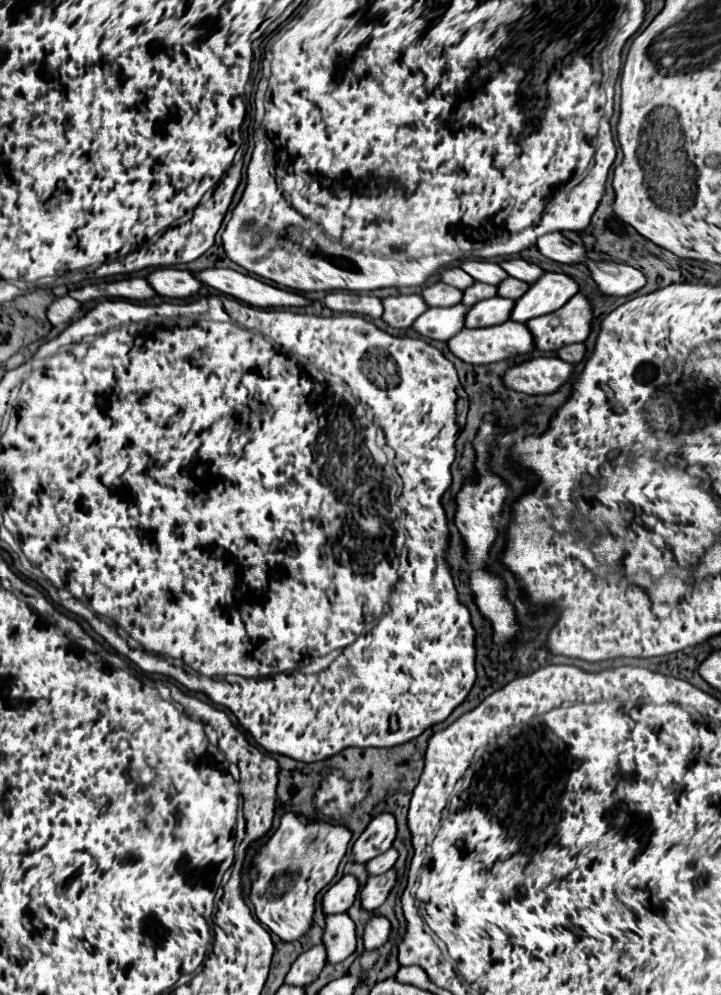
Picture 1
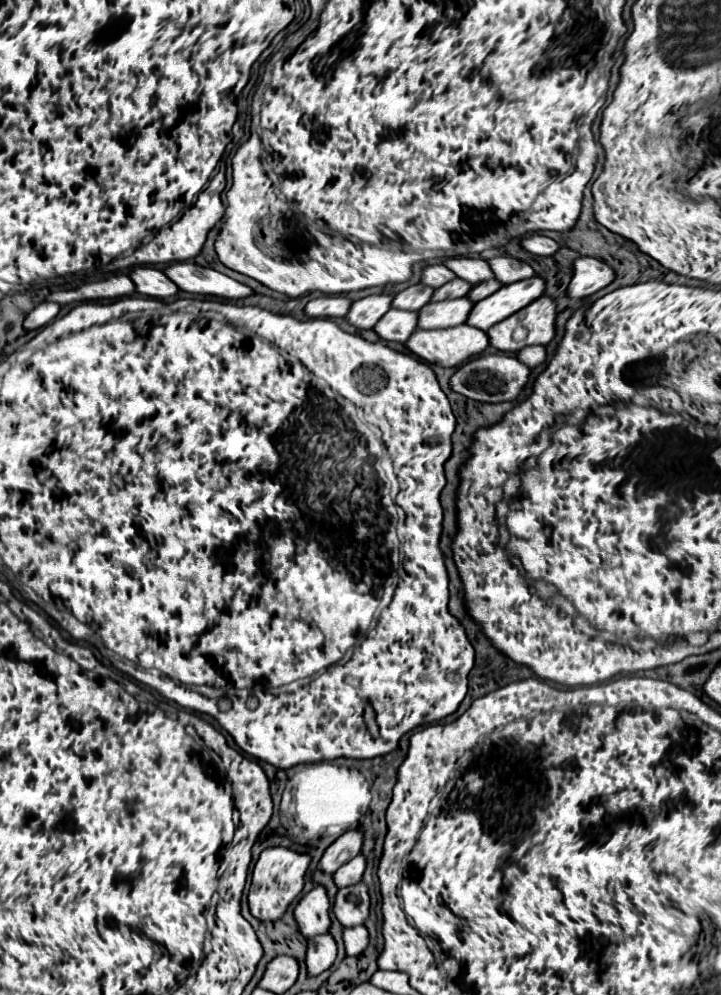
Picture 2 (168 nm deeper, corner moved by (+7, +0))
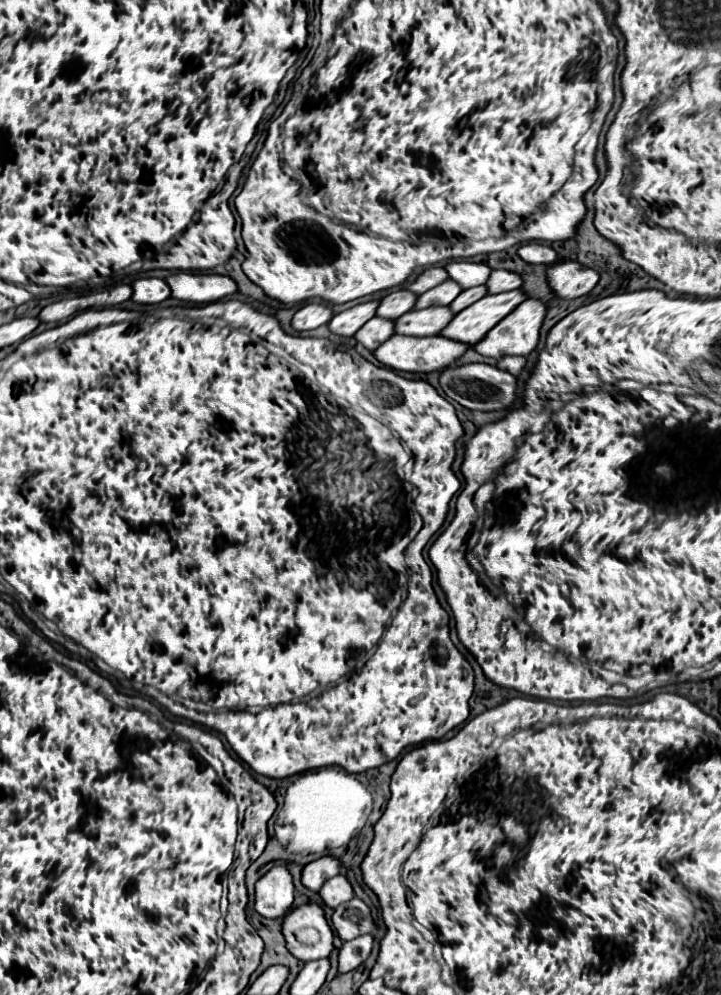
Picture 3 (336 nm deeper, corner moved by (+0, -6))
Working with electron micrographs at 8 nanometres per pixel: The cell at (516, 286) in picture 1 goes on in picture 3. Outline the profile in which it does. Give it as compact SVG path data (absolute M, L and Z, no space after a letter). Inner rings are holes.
M475 286L475 288L469 288L469 290L463 290L453 302L451 302L451 310L457 314L457 312L461 312L461 310L465 310L467 306L471 306L471 304L475 304L477 300L481 300L483 296L487 294L487 286Z

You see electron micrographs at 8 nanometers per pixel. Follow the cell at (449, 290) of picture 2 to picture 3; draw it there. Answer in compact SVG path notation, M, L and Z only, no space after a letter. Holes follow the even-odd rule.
M449 280L449 282L443 282L441 286L433 288L431 292L425 292L421 294L419 302L417 302L417 308L427 308L427 306L433 306L433 302L453 302L459 294L461 294L461 286L457 286L457 282Z

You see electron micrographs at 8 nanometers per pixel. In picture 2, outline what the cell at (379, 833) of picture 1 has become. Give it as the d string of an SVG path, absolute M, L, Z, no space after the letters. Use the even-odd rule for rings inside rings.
M350 830L346 834L342 834L336 842L332 842L320 862L318 862L318 868L324 872L324 874L332 874L336 872L342 864L346 864L348 860L352 860L354 856L360 854L360 848L362 848L362 832L360 830Z

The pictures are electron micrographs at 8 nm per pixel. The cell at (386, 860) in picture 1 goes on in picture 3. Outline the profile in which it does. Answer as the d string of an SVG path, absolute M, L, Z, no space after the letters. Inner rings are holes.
M339 874L339 876L329 878L325 886L319 890L319 894L329 908L337 908L339 904L353 898L353 886L345 874Z

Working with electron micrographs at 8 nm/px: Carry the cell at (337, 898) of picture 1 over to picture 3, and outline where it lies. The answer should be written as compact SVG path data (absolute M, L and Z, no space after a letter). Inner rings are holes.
M309 902L309 904L303 904L299 908L293 908L283 918L283 936L285 936L289 952L295 958L303 960L303 962L327 958L331 954L331 950L333 950L333 930L331 930L329 922L325 920L325 910L315 902Z

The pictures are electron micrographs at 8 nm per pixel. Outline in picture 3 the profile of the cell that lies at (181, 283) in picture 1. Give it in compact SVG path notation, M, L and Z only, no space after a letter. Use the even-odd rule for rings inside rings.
M139 278L133 282L133 302L159 304L171 296L171 288L161 278Z

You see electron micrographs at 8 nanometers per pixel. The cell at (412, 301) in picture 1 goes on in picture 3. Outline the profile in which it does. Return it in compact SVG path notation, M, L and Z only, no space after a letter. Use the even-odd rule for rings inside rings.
M365 302L365 304L357 304L353 308L347 308L343 312L339 312L331 322L329 328L339 334L339 336L353 336L365 322L369 322L375 312L379 308L379 302Z

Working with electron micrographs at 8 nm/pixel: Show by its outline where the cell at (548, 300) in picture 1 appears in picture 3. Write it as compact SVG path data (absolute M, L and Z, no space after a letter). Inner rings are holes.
M521 288L511 292L501 292L501 294L487 294L473 306L455 314L453 324L449 324L441 332L441 336L475 346L487 336L491 328L495 328L505 316L509 316L523 300L527 300L527 294Z

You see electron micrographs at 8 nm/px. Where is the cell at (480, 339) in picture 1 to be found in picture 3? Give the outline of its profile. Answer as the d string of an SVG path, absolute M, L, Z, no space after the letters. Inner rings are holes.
M395 334L395 338L389 338L389 342L375 350L375 358L393 370L441 372L461 358L469 348L471 346L445 336L415 338Z

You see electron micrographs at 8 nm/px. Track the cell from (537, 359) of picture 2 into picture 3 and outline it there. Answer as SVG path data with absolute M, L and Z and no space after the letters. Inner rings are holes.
M509 356L509 358L501 358L497 362L497 366L501 366L503 370L509 370L513 376L519 376L521 370L525 368L525 364L527 364L525 356Z

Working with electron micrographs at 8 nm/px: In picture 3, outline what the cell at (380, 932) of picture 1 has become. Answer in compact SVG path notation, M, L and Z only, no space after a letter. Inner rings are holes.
M369 934L345 942L339 952L339 972L355 970L361 962L365 962L365 958L369 958L371 948L373 948L373 936Z

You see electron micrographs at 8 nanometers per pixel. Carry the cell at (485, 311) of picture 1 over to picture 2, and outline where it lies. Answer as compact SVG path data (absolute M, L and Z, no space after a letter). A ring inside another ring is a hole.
M466 298L458 300L442 300L442 302L430 302L426 308L418 310L418 326L420 328L450 328L460 326L466 322L474 302Z

